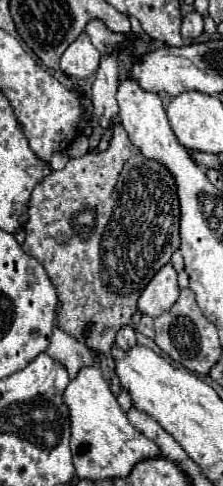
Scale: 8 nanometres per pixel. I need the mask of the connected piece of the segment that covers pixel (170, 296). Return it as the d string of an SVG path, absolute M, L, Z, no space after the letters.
M171 264L163 266L147 284L143 290L137 310L141 314L147 314L151 318L157 318L159 314L167 312L175 300L179 298L179 286L177 286L177 272L173 270Z

